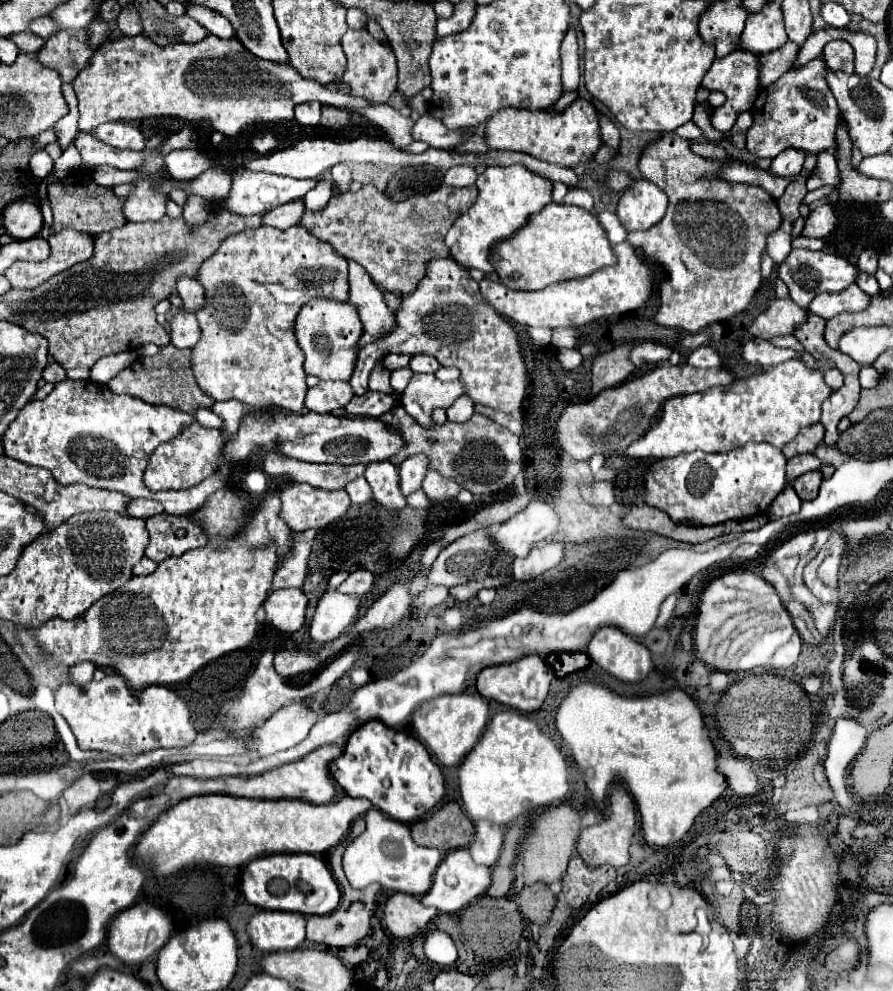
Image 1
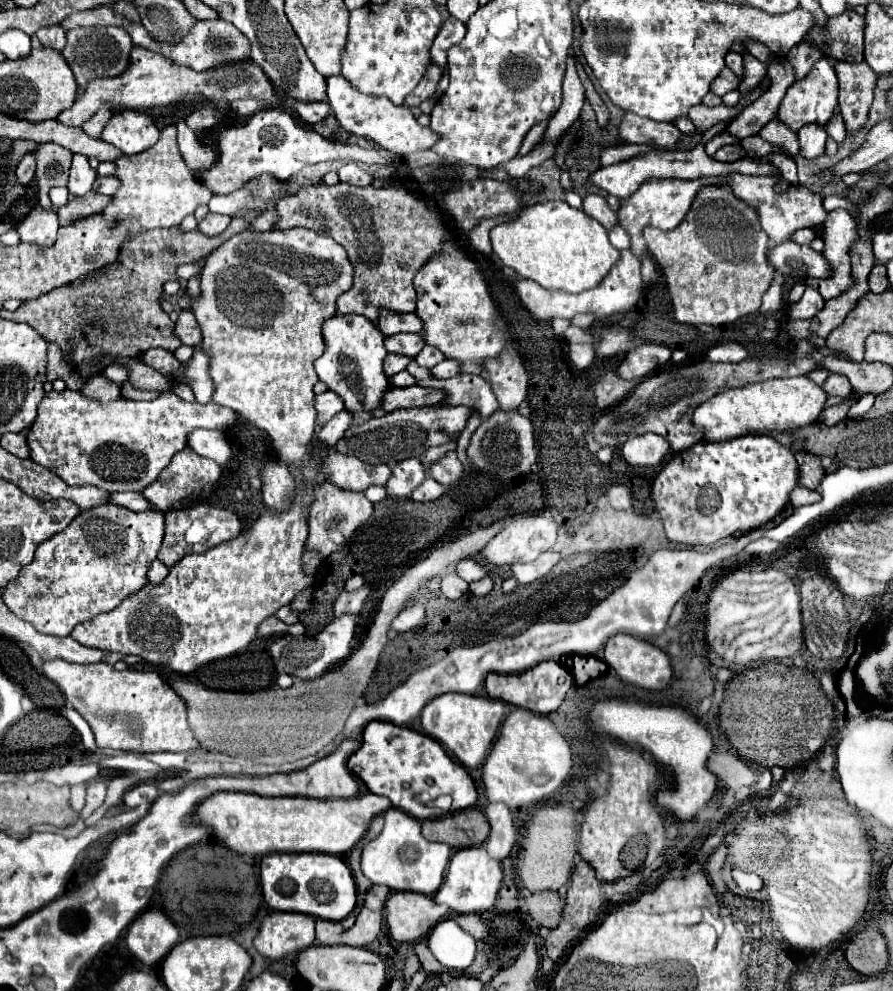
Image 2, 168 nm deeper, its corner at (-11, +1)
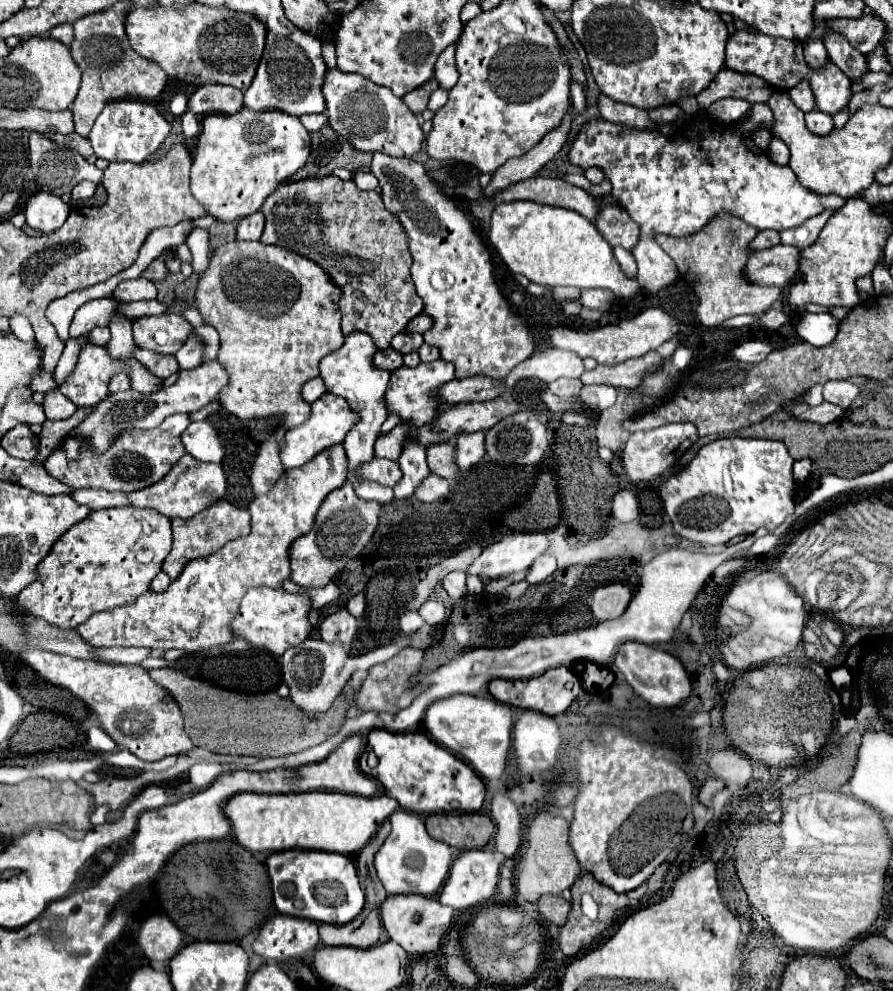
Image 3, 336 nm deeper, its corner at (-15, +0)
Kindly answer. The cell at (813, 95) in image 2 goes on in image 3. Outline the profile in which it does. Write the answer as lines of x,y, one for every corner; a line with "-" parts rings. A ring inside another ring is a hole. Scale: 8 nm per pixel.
808,39
804,45
804,57
812,69
820,69
820,65
824,65
828,61
828,53
824,49
824,43
816,41
816,39

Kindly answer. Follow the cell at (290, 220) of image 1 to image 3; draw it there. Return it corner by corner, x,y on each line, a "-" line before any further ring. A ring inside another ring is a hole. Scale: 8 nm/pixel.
260,211
258,213
252,213
252,215
242,217
238,221
236,239
238,241
260,241
262,229
264,229
264,215

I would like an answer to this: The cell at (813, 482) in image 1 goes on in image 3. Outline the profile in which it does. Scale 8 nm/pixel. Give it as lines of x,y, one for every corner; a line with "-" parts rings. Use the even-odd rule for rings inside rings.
802,459
802,461
796,461
794,463
794,479
798,483
804,483
810,475
810,467
812,467
812,461
810,459

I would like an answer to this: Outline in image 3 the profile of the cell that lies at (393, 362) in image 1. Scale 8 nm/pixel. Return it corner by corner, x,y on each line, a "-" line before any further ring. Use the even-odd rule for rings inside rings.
388,347
384,351
376,351
374,357
372,357
372,363
380,369
386,369
386,371
396,371
400,365
402,365
402,353
398,353
396,349

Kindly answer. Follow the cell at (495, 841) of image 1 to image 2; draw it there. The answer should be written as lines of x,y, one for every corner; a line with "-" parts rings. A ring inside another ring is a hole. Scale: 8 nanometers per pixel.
488,804
486,818
488,818
492,830
490,830
488,840
484,842
484,848
494,860
502,862
510,854
510,850
516,842
512,814
504,804

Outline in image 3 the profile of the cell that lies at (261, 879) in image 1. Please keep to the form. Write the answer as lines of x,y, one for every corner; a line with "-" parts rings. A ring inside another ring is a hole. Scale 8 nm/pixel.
278,851
266,859
274,905
280,913
310,919
314,923
344,925
352,921
364,907
364,891
360,887
354,863
340,853
326,851

